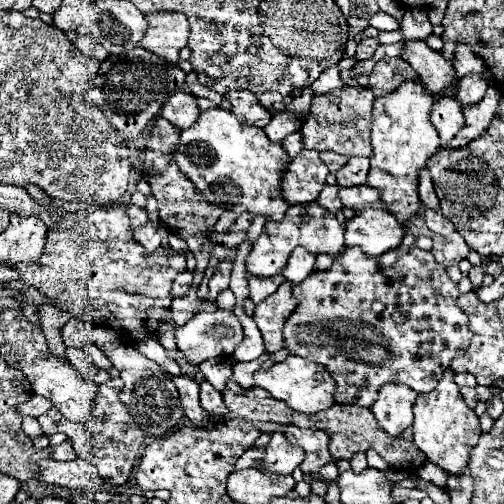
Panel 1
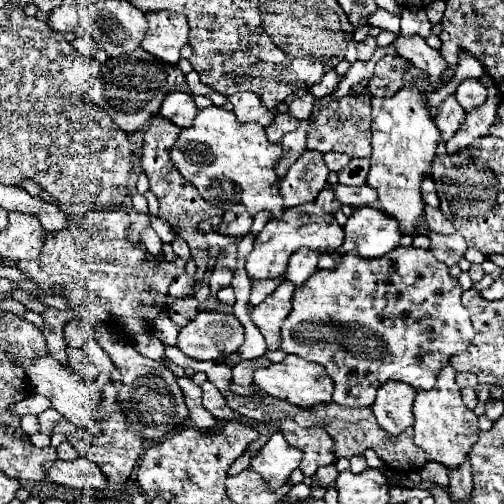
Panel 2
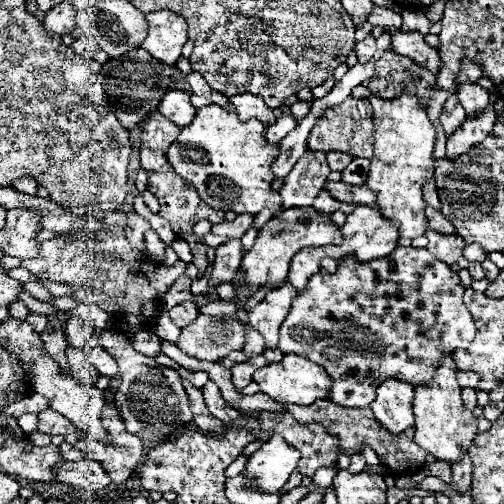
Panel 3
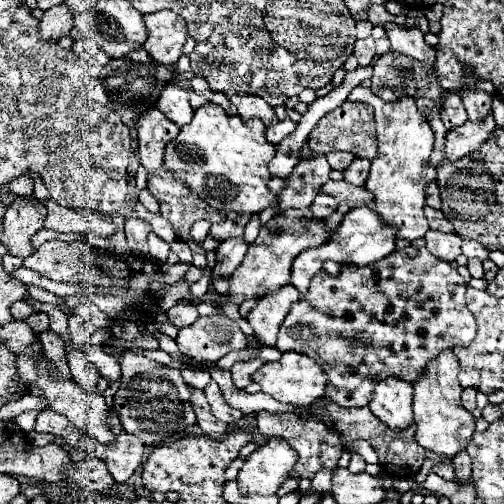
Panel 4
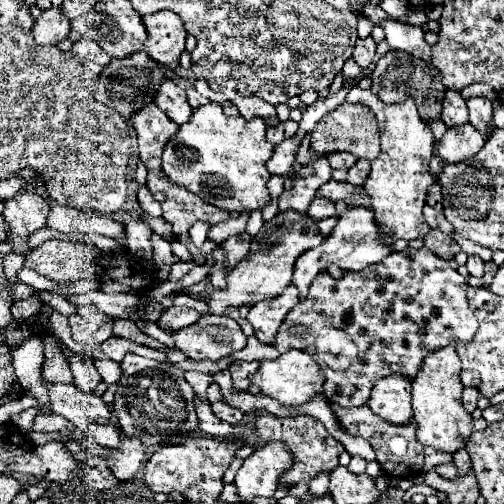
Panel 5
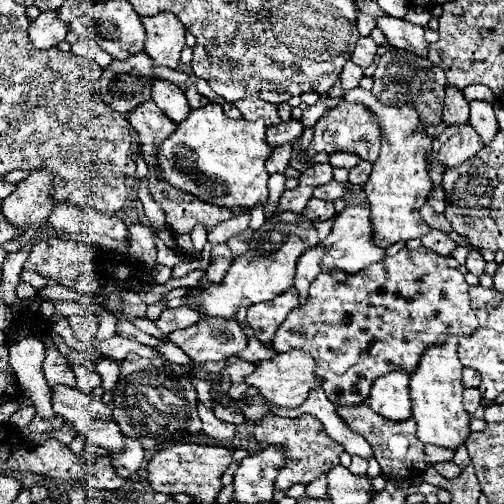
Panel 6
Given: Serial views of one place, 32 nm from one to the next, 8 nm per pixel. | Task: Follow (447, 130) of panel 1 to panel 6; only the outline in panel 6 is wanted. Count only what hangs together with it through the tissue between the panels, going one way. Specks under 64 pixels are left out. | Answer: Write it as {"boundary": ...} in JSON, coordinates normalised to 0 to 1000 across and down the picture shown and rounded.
{"boundary":[[[889,171],[885,175],[877,238],[881,238],[885,250],[897,250],[897,246],[929,246],[929,198],[901,171]]]}

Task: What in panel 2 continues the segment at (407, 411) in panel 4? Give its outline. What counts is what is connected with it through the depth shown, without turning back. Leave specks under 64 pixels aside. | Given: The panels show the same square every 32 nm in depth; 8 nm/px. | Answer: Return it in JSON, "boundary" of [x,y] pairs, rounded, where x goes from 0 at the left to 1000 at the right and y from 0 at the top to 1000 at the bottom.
{"boundary":[[[766,758],[750,770],[746,798],[738,802],[738,817],[750,841],[774,861],[790,865],[806,849],[821,841],[817,798],[825,790],[825,774],[802,758]]]}

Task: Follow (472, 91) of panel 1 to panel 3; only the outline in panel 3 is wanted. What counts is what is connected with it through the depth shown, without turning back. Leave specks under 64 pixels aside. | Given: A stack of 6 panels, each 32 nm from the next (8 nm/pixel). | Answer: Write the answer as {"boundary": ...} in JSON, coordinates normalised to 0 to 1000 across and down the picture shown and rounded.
{"boundary":[[[913,167],[909,171],[909,198],[921,210],[925,226],[937,230],[968,210],[968,183],[952,167]]]}

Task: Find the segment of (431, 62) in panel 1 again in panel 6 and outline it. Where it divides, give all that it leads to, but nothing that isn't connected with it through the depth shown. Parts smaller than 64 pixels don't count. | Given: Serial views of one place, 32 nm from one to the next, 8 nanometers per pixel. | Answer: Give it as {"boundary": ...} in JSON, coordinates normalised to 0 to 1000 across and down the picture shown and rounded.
{"boundary":[[[758,32],[758,36],[750,36],[750,56],[762,63],[774,91],[798,95],[798,99],[821,103],[825,111],[845,115],[849,83],[841,79],[841,56],[837,52],[825,52],[817,44],[798,40],[798,36]]]}

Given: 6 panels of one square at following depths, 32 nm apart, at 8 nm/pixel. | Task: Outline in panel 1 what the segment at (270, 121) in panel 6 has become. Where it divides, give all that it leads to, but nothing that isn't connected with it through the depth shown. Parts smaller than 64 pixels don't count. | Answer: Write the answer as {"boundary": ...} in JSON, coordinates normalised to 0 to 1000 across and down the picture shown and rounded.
{"boundary":[[[468,179],[468,183],[452,183],[448,194],[460,206],[460,226],[480,242],[480,246],[500,246],[500,250],[516,250],[524,254],[532,246],[532,238],[540,234],[540,226],[520,214],[508,198],[508,190],[492,179]]]}

